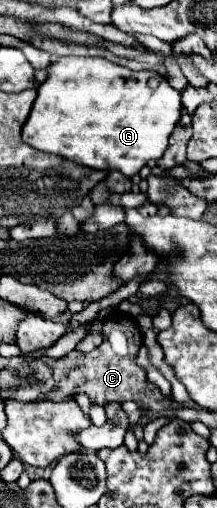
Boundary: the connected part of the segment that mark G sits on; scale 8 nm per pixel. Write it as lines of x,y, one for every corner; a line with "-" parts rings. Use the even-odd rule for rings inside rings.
61,57
59,61
55,61
55,63
49,65
49,77
45,79
45,83
39,85
39,89
37,89
37,99
35,99
33,109
31,109
31,113
29,113
29,117
27,117
27,121
25,121
25,125
23,125
21,137
23,137
23,141
25,141
27,145
31,145
31,147
35,147
35,149
39,149
39,151
65,157
65,159
69,159
69,161
75,161
75,163
85,165
85,167
91,167
91,169
119,171
119,173
123,173
125,177
133,177
133,175
139,173
141,167
145,167
145,163
147,163
149,159
159,159
159,157
165,153
165,149
167,149
167,145
169,145
169,137
171,137
171,133
173,133
173,129
175,129
179,117
181,117
181,95
179,95
179,91
175,91
175,89
167,83
167,79
165,79
163,75
159,75
157,71
147,71
147,69
145,69
145,71
131,71
131,69
121,67
121,65
117,65
117,63
111,63
111,61
103,59
103,57

